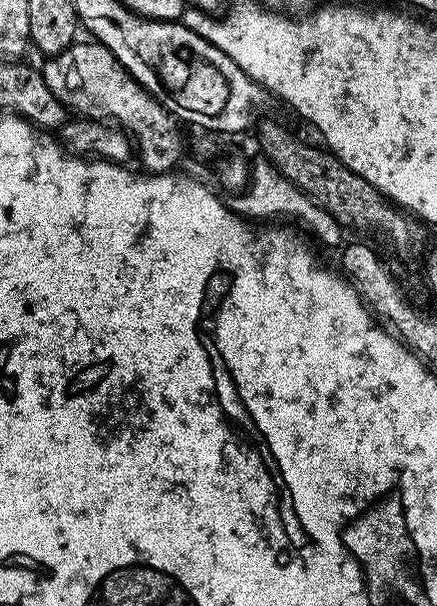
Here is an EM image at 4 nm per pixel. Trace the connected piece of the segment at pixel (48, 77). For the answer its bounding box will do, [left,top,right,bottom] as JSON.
[43,41,182,175]

